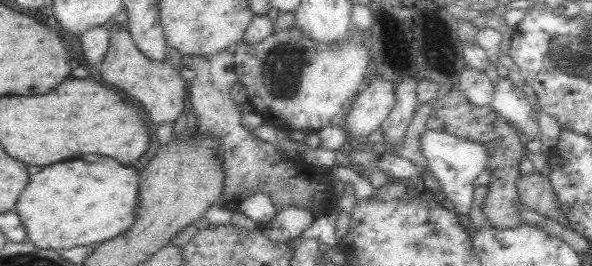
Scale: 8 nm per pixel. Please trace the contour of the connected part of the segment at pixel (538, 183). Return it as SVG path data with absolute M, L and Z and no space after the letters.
M534 171L531 174L522 174L517 177L516 185L520 204L541 213L550 219L566 224L564 212L559 208L559 203L548 176Z

